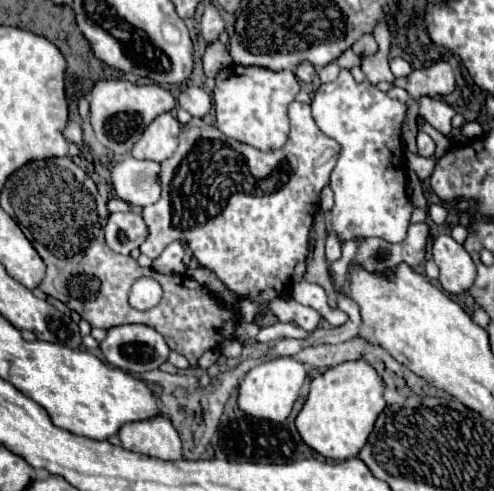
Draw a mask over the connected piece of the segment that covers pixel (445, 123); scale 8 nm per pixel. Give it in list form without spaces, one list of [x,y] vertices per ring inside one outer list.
[[[422,97],[420,99],[420,115],[440,133],[448,135],[452,129],[452,117],[456,115],[456,111],[442,99],[430,99],[430,97]]]

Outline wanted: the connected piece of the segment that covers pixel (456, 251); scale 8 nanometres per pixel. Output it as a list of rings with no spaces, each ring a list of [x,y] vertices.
[[[438,235],[432,243],[432,259],[440,267],[440,285],[446,293],[460,295],[468,291],[476,277],[476,267],[466,249],[450,235]]]

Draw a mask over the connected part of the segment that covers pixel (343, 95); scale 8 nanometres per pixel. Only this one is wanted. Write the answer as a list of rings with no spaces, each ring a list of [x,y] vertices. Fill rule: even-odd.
[[[342,69],[334,83],[324,83],[312,99],[312,117],[320,131],[340,145],[340,157],[330,175],[330,189],[334,191],[334,207],[330,209],[330,229],[338,235],[340,243],[358,237],[380,237],[388,243],[400,243],[406,237],[410,225],[412,203],[406,195],[404,173],[404,143],[400,139],[400,127],[406,113],[406,105],[390,99],[376,85],[364,81],[356,83],[350,71]]]

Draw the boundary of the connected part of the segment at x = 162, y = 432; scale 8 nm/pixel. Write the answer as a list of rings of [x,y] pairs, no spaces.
[[[164,415],[148,421],[126,423],[118,437],[122,447],[128,451],[138,451],[142,455],[152,455],[164,461],[182,459],[182,443],[178,431]]]

